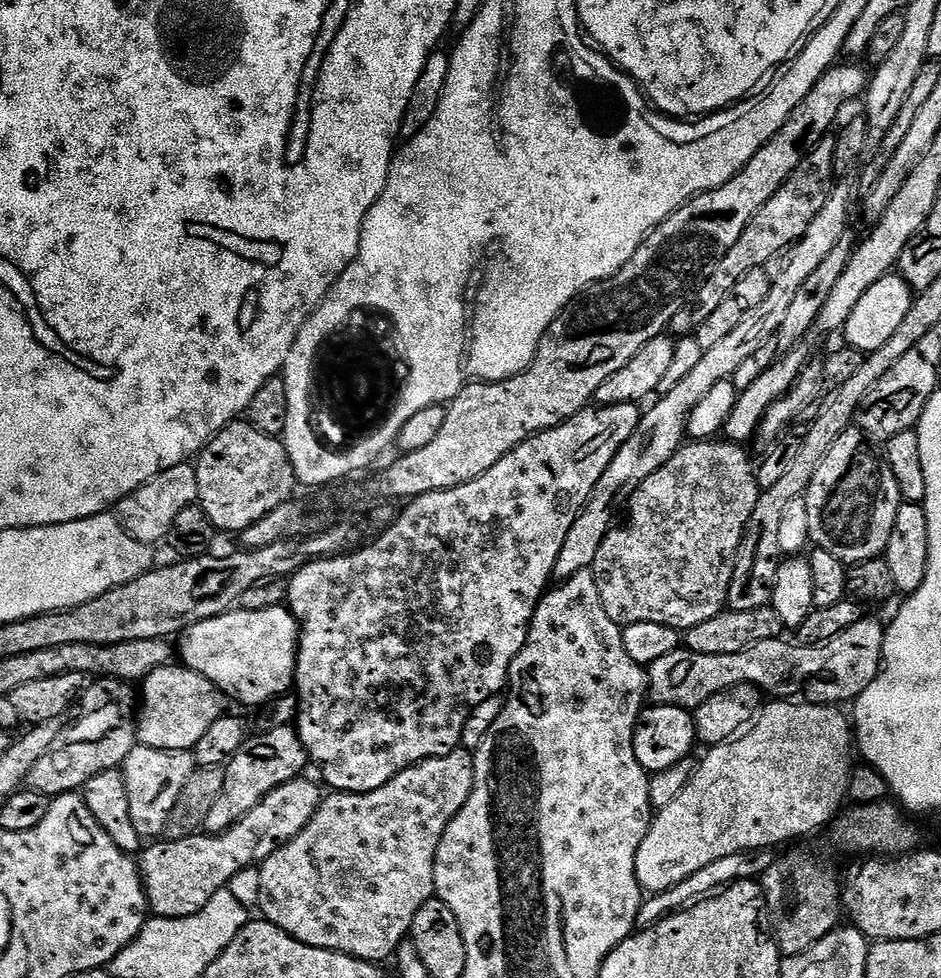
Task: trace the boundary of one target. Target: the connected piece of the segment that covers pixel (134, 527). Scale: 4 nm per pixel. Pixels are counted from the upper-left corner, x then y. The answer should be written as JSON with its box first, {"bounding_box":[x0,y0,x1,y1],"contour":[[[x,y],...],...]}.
{"bounding_box":[118,462,199,546],"contour":[[[185,462],[178,466],[170,466],[170,470],[160,472],[150,482],[146,482],[138,490],[122,498],[118,505],[118,519],[126,532],[135,540],[149,546],[167,541],[170,526],[174,526],[174,518],[182,514],[182,510],[193,507],[199,501],[198,474],[196,465]]]}

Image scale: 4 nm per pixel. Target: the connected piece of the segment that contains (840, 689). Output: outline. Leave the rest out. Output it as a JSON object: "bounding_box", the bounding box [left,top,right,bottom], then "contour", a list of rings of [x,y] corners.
{"bounding_box":[646,618,886,710],"contour":[[[865,618],[854,622],[854,626],[850,626],[850,630],[842,630],[842,634],[838,634],[838,638],[830,638],[830,642],[825,644],[809,644],[807,646],[801,646],[799,643],[791,642],[787,644],[784,638],[777,638],[775,640],[767,640],[766,642],[758,642],[754,646],[750,646],[746,650],[742,650],[738,654],[698,654],[697,652],[689,652],[687,650],[677,650],[666,654],[666,658],[658,658],[658,662],[647,665],[646,668],[646,692],[650,697],[653,705],[657,704],[673,704],[679,708],[686,708],[689,710],[695,710],[702,706],[702,702],[706,702],[710,698],[714,698],[714,694],[718,694],[722,690],[727,688],[733,688],[739,684],[752,684],[756,688],[759,688],[761,692],[767,694],[772,698],[779,698],[784,702],[796,702],[800,701],[805,704],[826,704],[829,706],[844,706],[844,703],[854,702],[859,698],[866,690],[866,686],[873,681],[877,673],[880,671],[880,654],[882,652],[882,646],[884,645],[884,633],[886,631],[885,625],[879,624],[876,620],[871,618]]]}

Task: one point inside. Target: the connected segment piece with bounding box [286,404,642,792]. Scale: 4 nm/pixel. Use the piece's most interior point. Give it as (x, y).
(400, 641)

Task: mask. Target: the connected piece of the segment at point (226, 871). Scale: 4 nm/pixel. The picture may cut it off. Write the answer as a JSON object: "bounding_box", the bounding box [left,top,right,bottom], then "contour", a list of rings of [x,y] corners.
{"bounding_box":[138,778,322,918],"contour":[[[297,778],[278,786],[273,792],[266,794],[266,798],[262,798],[262,802],[258,802],[258,806],[254,806],[254,810],[246,814],[246,818],[242,818],[234,827],[224,832],[197,834],[181,840],[164,838],[159,842],[149,843],[152,845],[149,848],[147,845],[139,853],[138,867],[140,878],[144,881],[144,892],[148,896],[151,915],[162,918],[186,918],[190,914],[198,914],[198,910],[202,910],[202,906],[206,906],[206,902],[210,902],[210,898],[214,898],[218,890],[229,887],[235,876],[255,869],[263,864],[266,858],[270,858],[270,854],[286,846],[286,842],[298,838],[298,834],[302,834],[302,830],[306,830],[306,826],[314,818],[322,799],[321,785],[304,779]]]}

